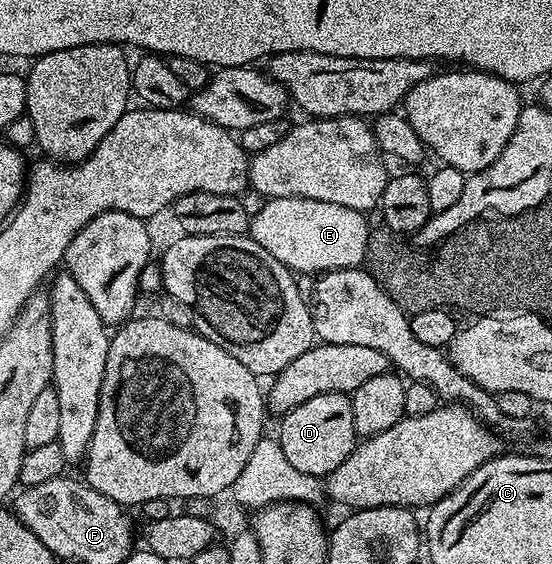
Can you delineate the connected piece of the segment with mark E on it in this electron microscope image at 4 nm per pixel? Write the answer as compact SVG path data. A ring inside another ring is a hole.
M272 197L265 201L261 211L250 218L249 236L261 247L265 247L273 259L299 275L324 273L330 269L354 269L362 266L367 256L367 219L364 214L337 203L323 203L304 197Z

